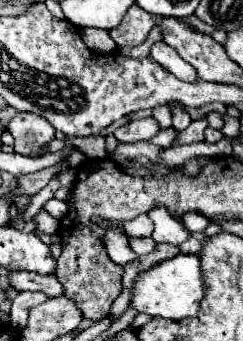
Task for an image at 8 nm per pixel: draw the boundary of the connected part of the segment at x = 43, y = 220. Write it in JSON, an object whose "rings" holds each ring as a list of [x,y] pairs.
{"rings":[[[43,208],[40,212],[33,218],[36,224],[36,229],[45,234],[55,234],[59,228],[59,221],[53,218],[49,213],[47,213]]]}

